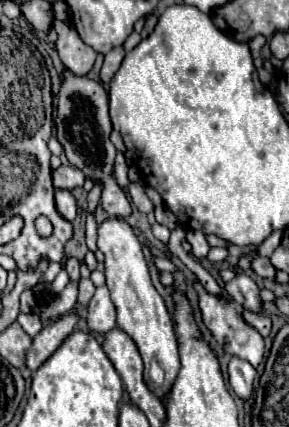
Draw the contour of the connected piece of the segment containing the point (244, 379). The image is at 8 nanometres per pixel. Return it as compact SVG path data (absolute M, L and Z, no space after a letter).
M236 357L230 359L230 363L228 363L228 379L230 379L230 385L232 385L234 393L240 399L248 399L252 395L254 375L256 375L256 369L248 361L236 359Z

